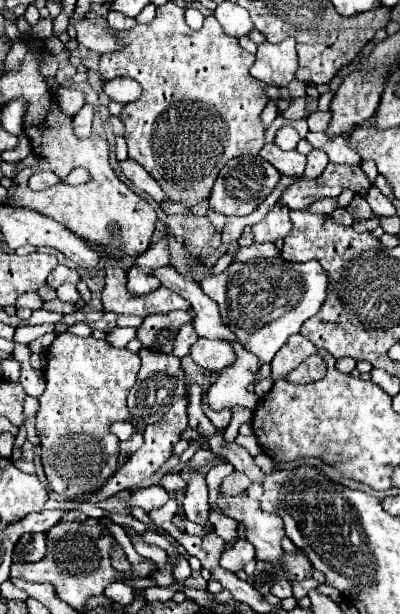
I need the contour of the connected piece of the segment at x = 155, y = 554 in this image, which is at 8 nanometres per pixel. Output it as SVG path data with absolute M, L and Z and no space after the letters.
M123 525L122 527L126 530L131 538L132 544L137 553L145 559L151 559L153 562L155 562L158 570L162 572L167 561L167 553L156 545L148 545L143 541L137 540L136 537L134 537L134 535L137 535L137 533L132 531L129 526Z

